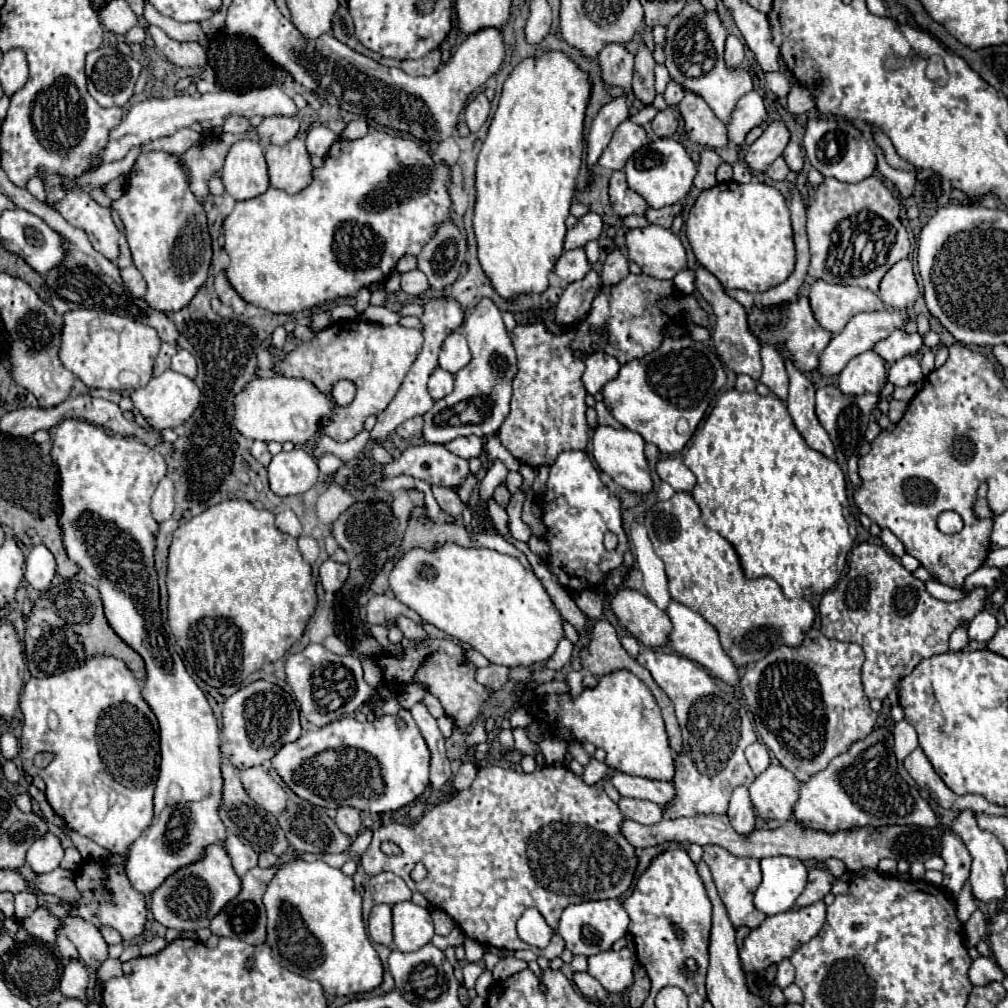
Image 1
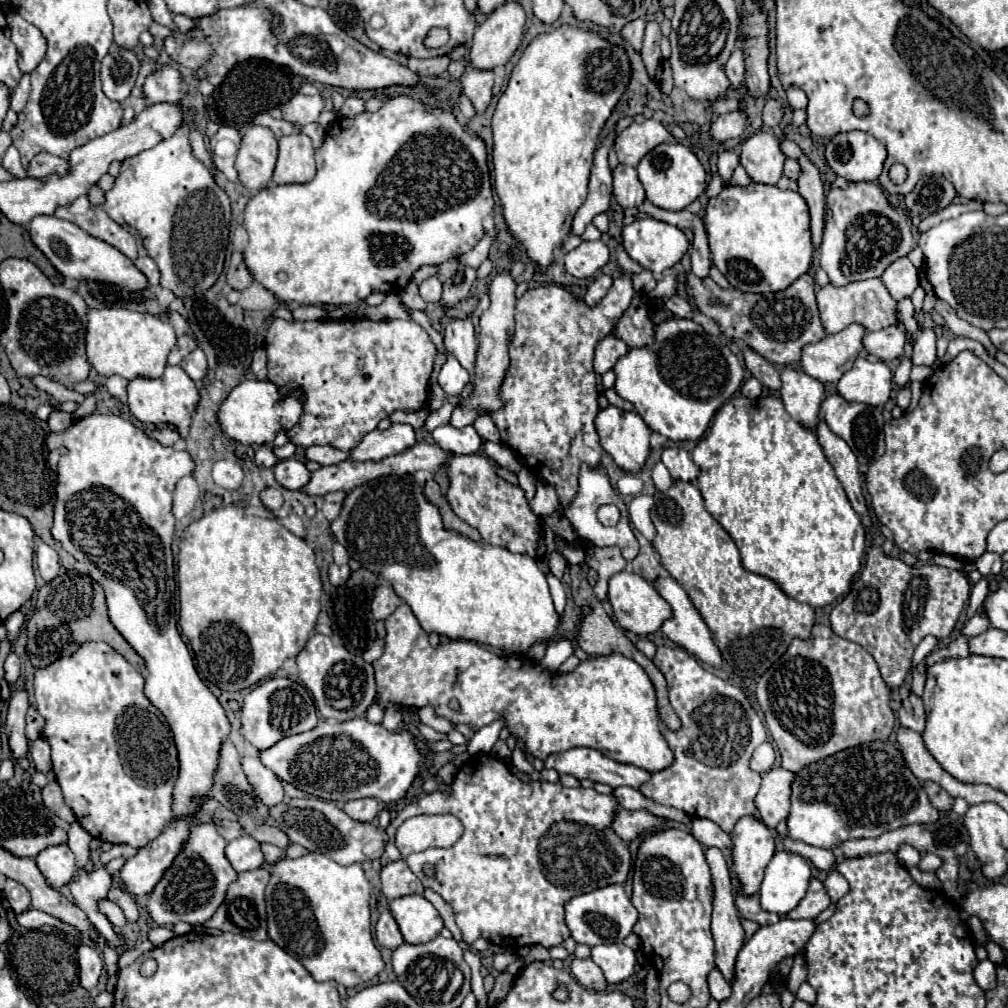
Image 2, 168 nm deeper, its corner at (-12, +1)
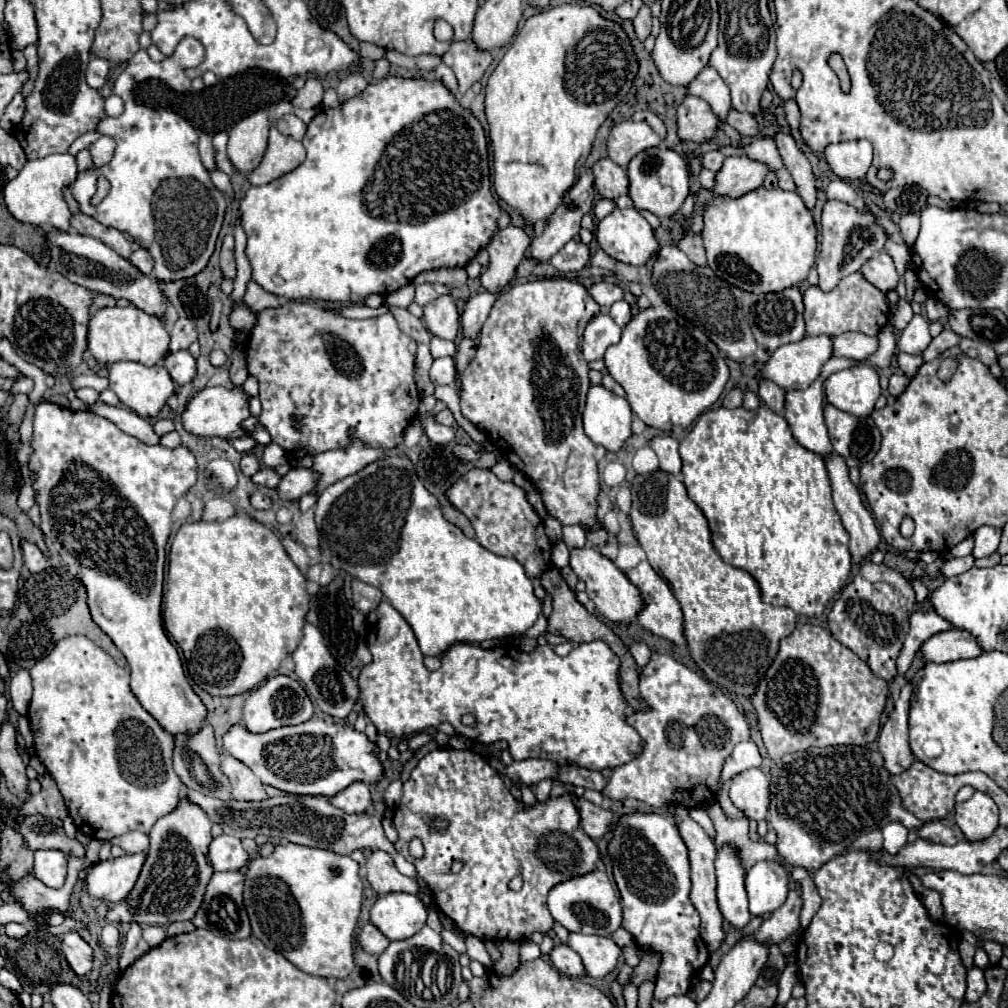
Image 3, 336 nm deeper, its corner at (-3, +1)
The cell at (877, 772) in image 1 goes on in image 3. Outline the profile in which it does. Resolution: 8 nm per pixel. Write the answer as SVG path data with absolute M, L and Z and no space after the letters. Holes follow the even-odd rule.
M815 747L783 755L781 761L771 767L769 799L769 825L777 833L775 847L779 855L789 865L799 865L811 873L819 871L829 859L845 851L863 831L871 831L873 825L875 829L883 829L889 823L889 809L891 821L899 819L907 829L919 829L923 825L923 821L903 809L899 791L895 789L891 775L883 767L883 757L873 747Z

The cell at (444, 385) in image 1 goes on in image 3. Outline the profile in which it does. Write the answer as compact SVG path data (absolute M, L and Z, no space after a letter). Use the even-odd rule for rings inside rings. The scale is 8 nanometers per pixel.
M439 357L429 369L429 377L435 385L455 385L455 361L451 357Z

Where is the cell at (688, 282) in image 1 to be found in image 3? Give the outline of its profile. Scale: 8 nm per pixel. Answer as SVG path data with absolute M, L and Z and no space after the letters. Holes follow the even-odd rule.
M625 300L615 302L611 306L609 313L611 313L611 317L617 321L620 327L624 327L625 323L628 323L632 317L630 304Z

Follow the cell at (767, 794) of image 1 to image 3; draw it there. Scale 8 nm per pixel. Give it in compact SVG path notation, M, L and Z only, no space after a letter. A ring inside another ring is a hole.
M747 769L731 781L729 797L749 819L761 821L769 811L769 779L761 769Z

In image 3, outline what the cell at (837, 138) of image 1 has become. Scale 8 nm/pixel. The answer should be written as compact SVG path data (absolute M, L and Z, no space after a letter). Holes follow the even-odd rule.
M867 139L843 141L829 145L825 159L831 171L841 179L863 179L873 159L873 147Z

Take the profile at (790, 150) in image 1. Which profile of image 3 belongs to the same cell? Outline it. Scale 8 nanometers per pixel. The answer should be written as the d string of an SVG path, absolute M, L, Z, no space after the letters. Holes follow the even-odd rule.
M771 137L767 139L755 139L751 143L743 143L739 147L725 147L723 149L725 155L747 155L751 157L753 161L759 161L763 165L767 165L771 171L777 171L783 167L783 161L781 161L781 155L777 151L777 145Z

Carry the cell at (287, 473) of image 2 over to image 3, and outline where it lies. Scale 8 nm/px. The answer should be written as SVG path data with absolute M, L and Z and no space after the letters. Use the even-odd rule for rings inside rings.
M261 469L261 471L257 471L253 477L251 477L251 481L253 483L257 483L257 485L263 485L263 487L269 487L269 489L275 489L277 485L279 485L279 475L273 471L273 469Z

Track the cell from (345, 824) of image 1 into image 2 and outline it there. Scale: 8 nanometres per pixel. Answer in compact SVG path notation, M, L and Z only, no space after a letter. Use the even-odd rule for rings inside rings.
M372 797L344 803L344 813L360 823L372 823L378 817L378 809L380 809L380 805Z

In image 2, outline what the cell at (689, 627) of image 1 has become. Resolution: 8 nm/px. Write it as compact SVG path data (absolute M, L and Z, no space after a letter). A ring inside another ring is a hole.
M658 579L658 591L660 591L660 595L670 603L670 607L672 607L672 611L674 611L674 617L662 625L662 633L664 633L668 639L672 639L676 645L684 647L688 653L696 655L700 661L704 661L704 663L708 663L708 665L712 665L712 667L720 667L720 665L724 663L722 653L720 653L720 649L714 645L712 633L710 633L706 621L704 621L702 615L696 611L696 607L692 605L690 597L686 595L686 591L684 591L674 579Z

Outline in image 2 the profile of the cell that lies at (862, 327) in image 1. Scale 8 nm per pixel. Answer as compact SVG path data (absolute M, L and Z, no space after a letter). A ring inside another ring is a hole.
M850 325L846 327L844 331L836 333L836 335L826 335L820 343L814 343L814 345L806 345L804 351L802 351L802 369L804 373L808 373L810 377L822 381L822 383L836 383L840 381L840 377L852 369L858 353L864 349L862 345L862 339L864 339L864 333L866 329L862 325Z

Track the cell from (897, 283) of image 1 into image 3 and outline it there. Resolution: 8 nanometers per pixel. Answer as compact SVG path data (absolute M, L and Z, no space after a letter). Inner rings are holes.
M877 253L875 257L871 257L871 261L867 261L863 265L861 275L883 293L895 289L897 281L899 281L899 275L895 271L895 263L887 253Z

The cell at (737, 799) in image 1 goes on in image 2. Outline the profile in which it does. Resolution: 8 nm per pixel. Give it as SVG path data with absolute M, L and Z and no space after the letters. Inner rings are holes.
M754 815L742 817L732 835L732 873L742 883L742 893L760 889L764 869L774 855L772 831Z

